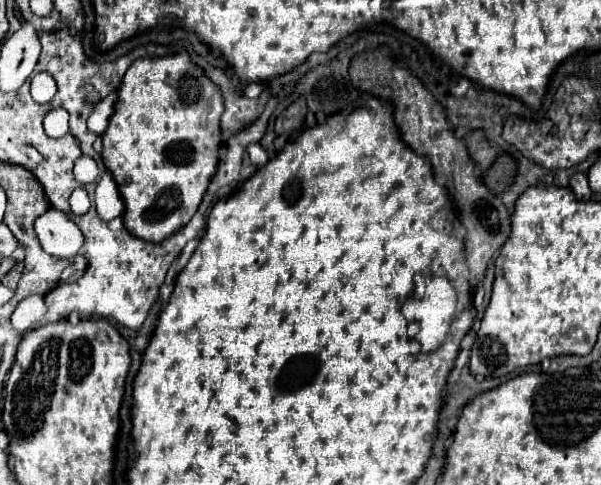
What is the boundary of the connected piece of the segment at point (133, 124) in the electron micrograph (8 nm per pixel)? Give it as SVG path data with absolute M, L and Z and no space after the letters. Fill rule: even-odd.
M187 52L165 58L139 58L133 62L117 90L115 112L109 118L111 124L101 136L103 162L113 174L125 202L123 224L131 234L137 234L137 238L147 242L163 242L193 218L217 168L221 114L223 96L219 88L191 62Z

